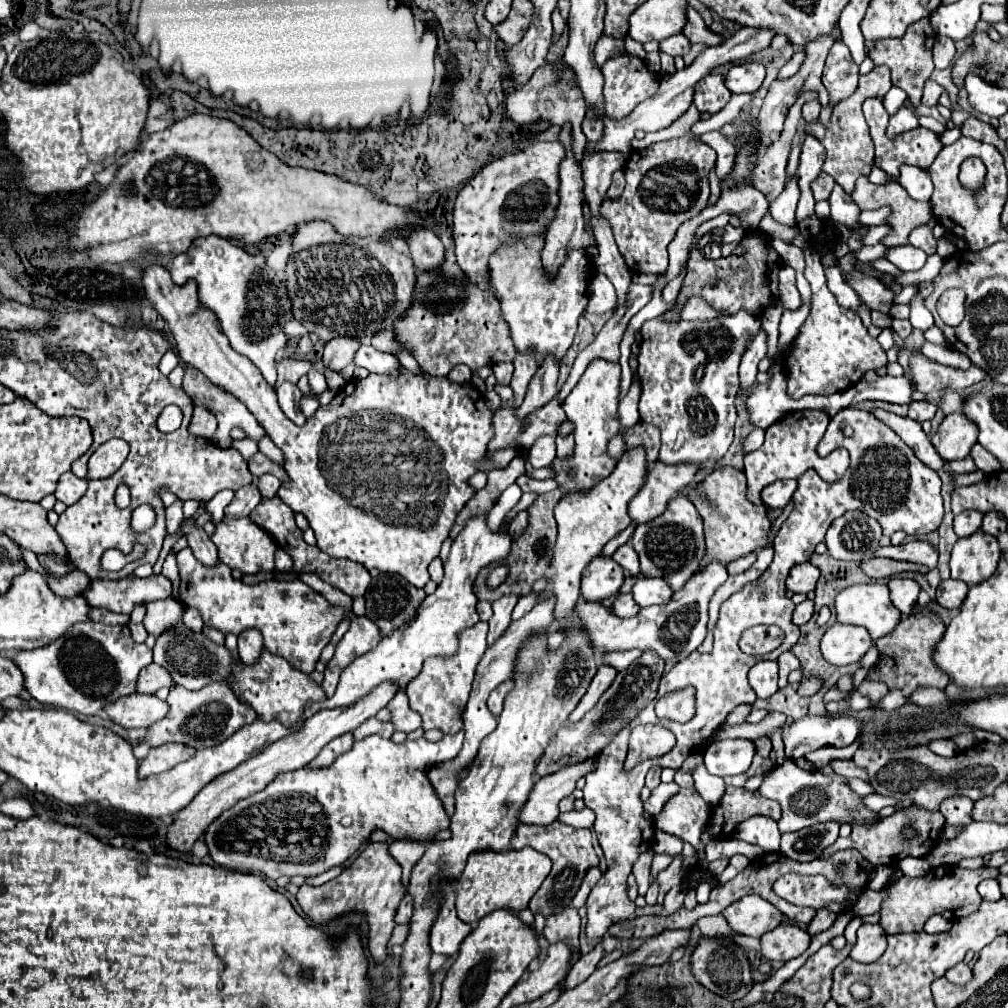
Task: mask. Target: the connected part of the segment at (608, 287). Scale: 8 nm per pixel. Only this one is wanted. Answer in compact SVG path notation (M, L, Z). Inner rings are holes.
M596 275L590 285L590 301L584 313L602 315L606 311L614 311L616 305L618 305L618 297L614 295L614 285L604 275Z

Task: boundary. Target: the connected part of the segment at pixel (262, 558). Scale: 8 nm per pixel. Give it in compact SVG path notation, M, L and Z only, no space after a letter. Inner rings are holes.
M224 517L220 523L216 523L212 541L218 549L220 563L226 563L232 569L240 569L242 573L260 573L274 569L276 543L270 539L266 531L262 531L256 523L252 523L250 517L238 517L238 519Z

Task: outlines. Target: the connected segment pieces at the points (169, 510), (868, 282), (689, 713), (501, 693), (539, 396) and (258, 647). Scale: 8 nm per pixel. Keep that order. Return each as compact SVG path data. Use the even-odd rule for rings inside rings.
M176 499L170 507L166 507L166 535L178 533L178 525L182 522L184 514L182 511L182 499Z
M852 271L852 273L848 273L848 277L844 277L844 281L858 293L858 297L870 309L878 309L878 311L882 311L886 315L890 313L894 295L878 279L874 279L872 275L866 275L862 271Z
M684 687L678 691L670 691L656 701L656 715L660 719L672 719L678 723L686 723L696 713L696 691L694 687Z
M504 681L500 683L488 697L488 709L498 717L502 713L502 707L504 707L504 697L508 695L508 691L512 691L514 687L514 681Z
M548 357L542 363L542 367L536 371L534 379L530 381L526 399L522 407L515 410L515 416L526 417L530 415L530 411L538 411L538 407L544 407L546 403L550 403L550 399L558 395L556 381L558 381L558 363L552 357Z
M242 631L242 635L238 635L238 655L244 663L254 663L260 657L262 651L262 633L260 631Z

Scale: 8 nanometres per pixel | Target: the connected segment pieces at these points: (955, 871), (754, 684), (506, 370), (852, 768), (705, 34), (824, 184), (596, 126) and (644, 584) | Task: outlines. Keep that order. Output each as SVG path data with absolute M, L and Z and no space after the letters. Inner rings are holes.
M942 865L936 867L936 871L930 871L922 877L910 879L902 877L890 890L885 898L880 911L879 923L887 934L894 935L899 932L920 931L932 915L944 915L946 919L958 919L966 917L974 911L978 911L980 901L978 899L978 883L986 877L996 877L998 869L980 867L976 871L962 869L958 865ZM948 911L948 913L946 913Z
M758 661L748 673L748 681L758 699L770 699L778 691L778 665L774 661Z
M496 363L496 365L492 367L492 371L494 371L498 383L510 385L510 379L512 379L512 373L514 373L514 365L512 365L512 363Z
M832 761L830 767L832 767L838 775L842 775L842 777L856 777L856 779L868 781L866 771L862 771L860 767L856 767L852 761Z
M686 9L686 27L684 27L684 35L686 39L690 39L690 43L704 43L704 45L716 45L722 43L722 37L712 33L710 29L706 29L704 19L692 9Z
M820 173L818 179L814 179L814 183L810 187L812 187L812 193L814 193L814 201L822 201L822 199L828 199L828 195L834 187L834 179L826 173Z
M584 119L584 121L582 121L582 133L586 135L588 141L600 139L600 133L602 133L602 121L600 121L600 119Z
M640 577L634 587L632 587L632 597L640 607L650 607L650 605L662 605L668 603L672 597L672 589L666 581L662 579L650 579L650 577Z

